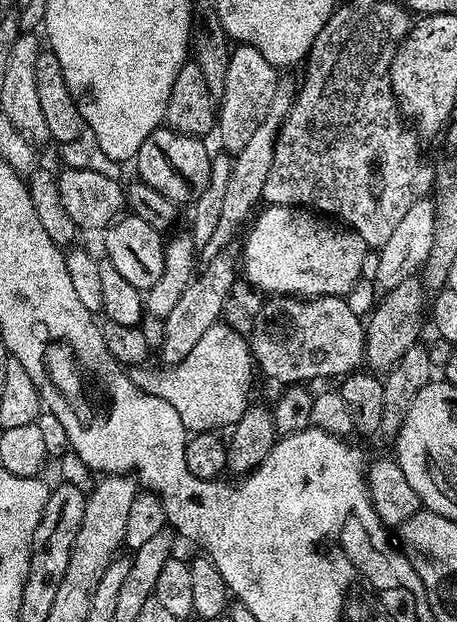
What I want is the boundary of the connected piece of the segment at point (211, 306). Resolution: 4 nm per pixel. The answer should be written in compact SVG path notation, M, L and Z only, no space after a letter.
M223 250L212 260L207 261L195 273L191 284L186 286L182 298L175 303L174 310L164 318L166 334L162 337L162 346L158 349L158 356L165 360L165 365L176 365L194 349L202 334L206 333L222 317L224 303L231 292L231 286L238 279L238 260L231 256L231 251Z

